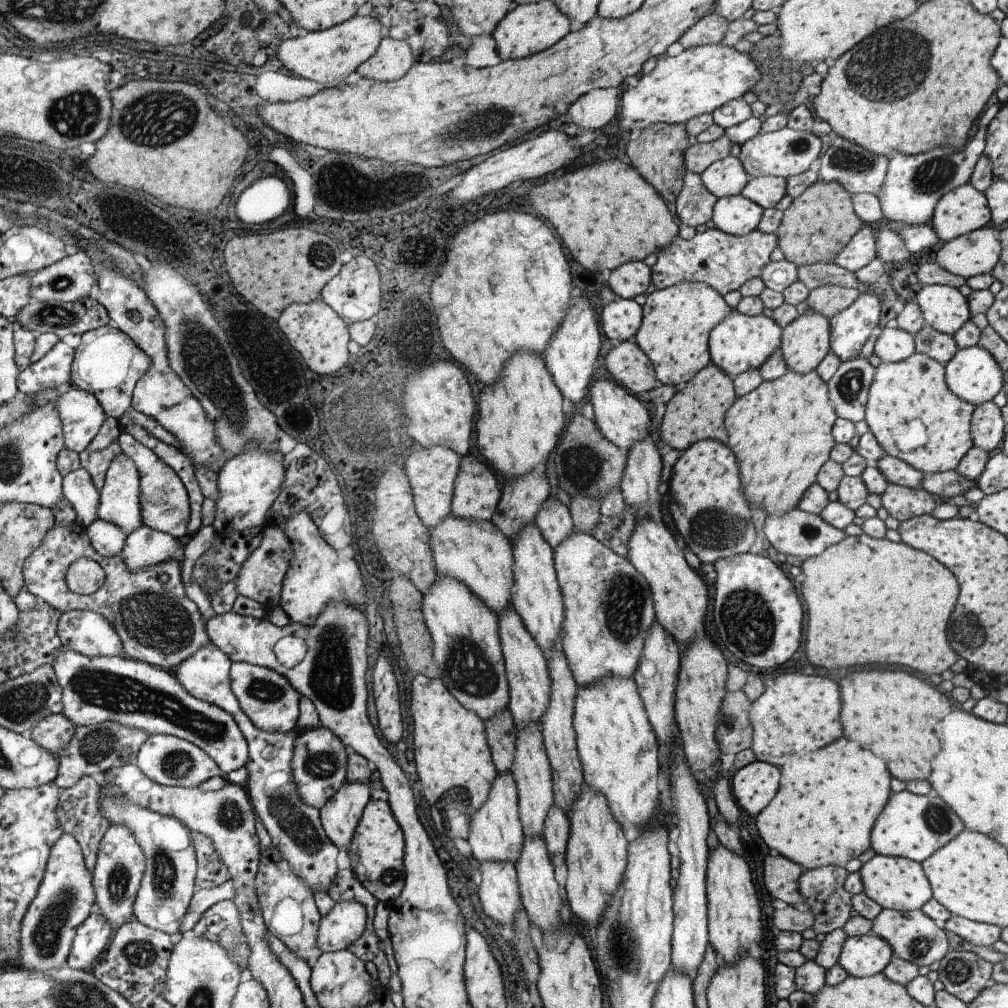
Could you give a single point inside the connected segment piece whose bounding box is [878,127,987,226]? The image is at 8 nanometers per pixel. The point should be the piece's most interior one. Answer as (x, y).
(913, 185)

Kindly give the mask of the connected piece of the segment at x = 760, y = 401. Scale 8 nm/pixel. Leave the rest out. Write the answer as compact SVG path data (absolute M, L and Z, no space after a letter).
M816 369L808 374L787 370L782 378L770 382L763 380L756 390L737 398L725 415L725 427L729 431L728 445L738 454L737 463L742 464L742 484L752 510L764 510L766 516L782 516L798 506L806 489L817 482L818 471L834 448L836 442L832 436L832 426L837 417L828 383L820 380Z

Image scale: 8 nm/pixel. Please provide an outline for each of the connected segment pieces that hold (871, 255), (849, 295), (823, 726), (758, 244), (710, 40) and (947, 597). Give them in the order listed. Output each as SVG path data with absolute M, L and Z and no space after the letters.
M864 224L848 244L834 256L832 263L852 272L864 268L876 257L876 234L870 225Z
M828 285L809 291L807 303L812 312L830 320L846 310L860 296L858 289Z
M782 674L750 704L748 718L752 724L752 752L758 761L786 764L790 758L806 756L838 740L844 730L840 722L840 688L824 676Z
M707 229L692 240L678 237L668 248L657 254L656 263L651 266L653 284L656 289L665 289L681 282L700 282L717 289L722 296L738 291L749 280L759 277L762 268L770 264L770 256L780 247L780 240L775 234L754 230L746 235L732 236L721 229Z
M717 12L700 19L682 38L680 46L684 49L701 47L702 45L720 44L729 30L729 21Z
M848 535L840 544L805 559L801 572L805 576L802 596L808 608L806 654L814 666L832 670L892 664L930 676L944 672L956 662L956 654L950 652L946 640L946 626L958 598L959 584L956 576L934 556L902 541L895 543L886 538Z

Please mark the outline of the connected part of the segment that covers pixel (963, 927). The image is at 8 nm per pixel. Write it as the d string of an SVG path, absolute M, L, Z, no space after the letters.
M951 915L942 926L947 932L960 936L970 944L992 946L1000 939L1001 928L988 923L976 922L958 915Z

